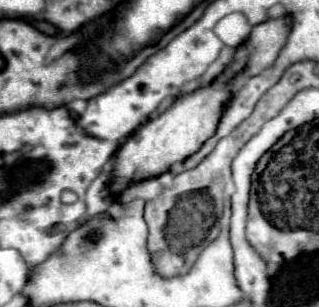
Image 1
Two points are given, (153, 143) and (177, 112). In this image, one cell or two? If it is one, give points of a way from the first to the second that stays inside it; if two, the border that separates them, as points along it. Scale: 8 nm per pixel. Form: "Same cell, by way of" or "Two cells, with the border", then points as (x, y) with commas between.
Same cell, by way of (166, 129)

